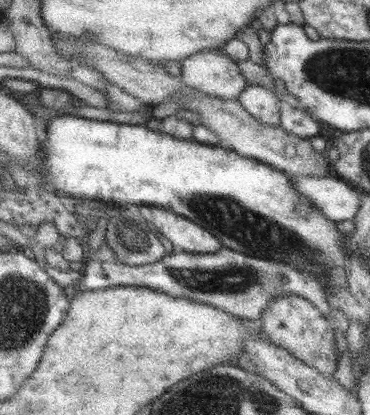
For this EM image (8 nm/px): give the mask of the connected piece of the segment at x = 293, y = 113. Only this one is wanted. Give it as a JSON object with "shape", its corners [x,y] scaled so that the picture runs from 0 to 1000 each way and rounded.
{"shape":[[[762,241],[762,304],[786,320],[822,333],[868,328],[873,301],[854,282],[830,265],[814,263],[805,253]]]}

